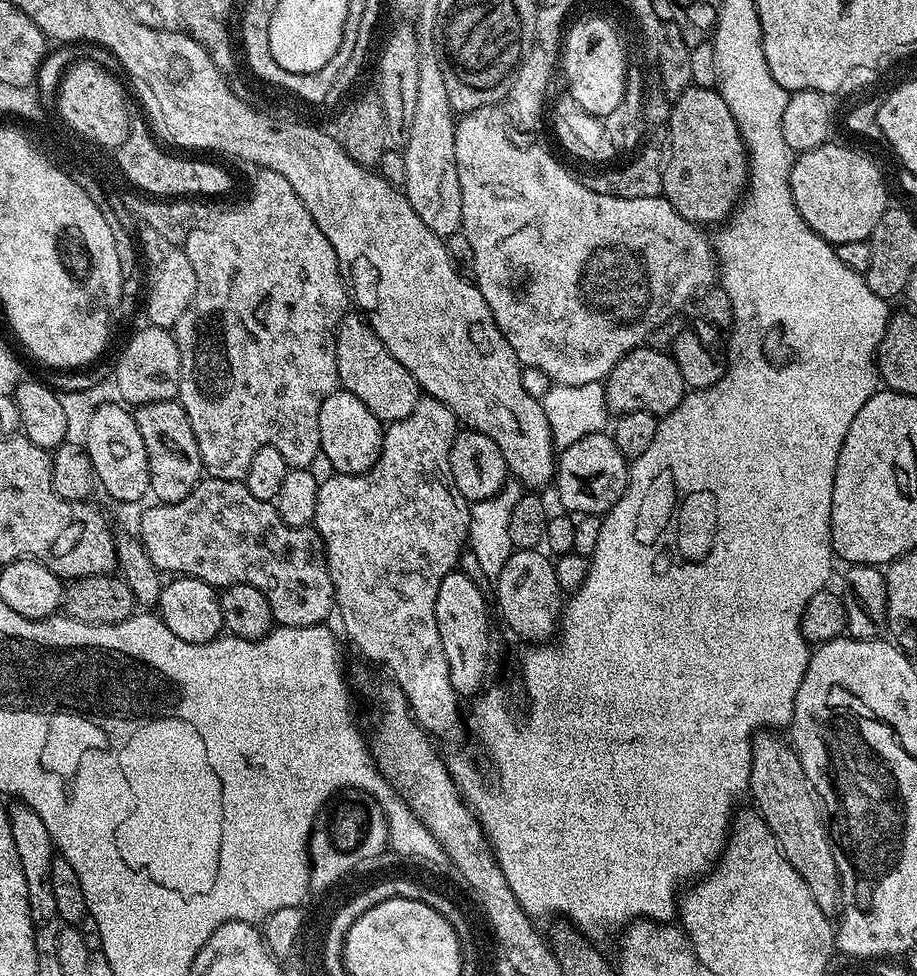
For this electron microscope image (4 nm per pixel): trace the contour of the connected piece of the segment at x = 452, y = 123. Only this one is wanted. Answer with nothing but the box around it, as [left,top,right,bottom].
[402,8,462,238]

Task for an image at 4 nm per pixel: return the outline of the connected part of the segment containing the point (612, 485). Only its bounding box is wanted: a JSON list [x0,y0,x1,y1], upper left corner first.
[554,431,629,517]

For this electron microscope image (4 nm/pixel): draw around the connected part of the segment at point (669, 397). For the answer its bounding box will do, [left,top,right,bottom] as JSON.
[603,346,686,418]

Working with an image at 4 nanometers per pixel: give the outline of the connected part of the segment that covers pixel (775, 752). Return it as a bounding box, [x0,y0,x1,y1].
[750,730,840,916]

